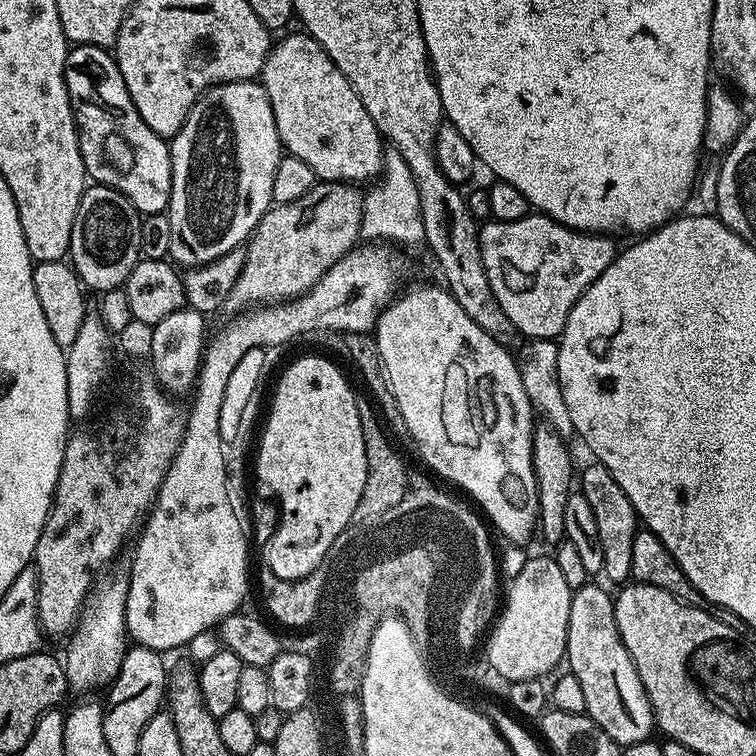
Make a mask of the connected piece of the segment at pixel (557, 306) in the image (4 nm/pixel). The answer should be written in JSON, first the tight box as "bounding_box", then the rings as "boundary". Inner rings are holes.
{"bounding_box":[479,214,614,341],"boundary":[[[529,214],[518,222],[488,222],[479,229],[480,253],[486,261],[490,290],[498,298],[498,306],[510,318],[513,329],[538,340],[551,341],[559,337],[566,318],[579,296],[610,266],[614,255],[613,241],[599,234],[575,232],[543,214]]]}

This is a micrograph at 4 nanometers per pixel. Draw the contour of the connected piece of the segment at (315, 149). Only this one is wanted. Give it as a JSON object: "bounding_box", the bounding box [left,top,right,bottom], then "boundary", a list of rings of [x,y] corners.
{"bounding_box":[262,31,382,181],"boundary":[[[289,31],[285,40],[271,45],[262,73],[281,145],[287,155],[302,158],[321,181],[373,179],[382,168],[382,137],[376,123],[330,54],[307,31],[299,31]]]}

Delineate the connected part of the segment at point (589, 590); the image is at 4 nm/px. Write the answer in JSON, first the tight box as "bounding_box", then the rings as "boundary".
{"bounding_box":[566,582,656,746],"boundary":[[[594,582],[573,591],[566,664],[570,674],[582,685],[582,694],[586,697],[584,712],[614,743],[627,746],[653,735],[656,713],[652,711],[638,666],[634,666],[634,658],[630,658],[618,634],[613,597]]]}

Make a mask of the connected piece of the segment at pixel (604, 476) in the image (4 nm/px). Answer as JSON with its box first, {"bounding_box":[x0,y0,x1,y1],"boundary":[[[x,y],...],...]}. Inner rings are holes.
{"bounding_box":[578,462,638,582],"boundary":[[[591,462],[584,468],[584,473],[579,473],[578,484],[580,480],[579,495],[586,498],[586,502],[590,502],[590,510],[594,510],[594,518],[598,521],[598,534],[602,542],[602,552],[604,558],[603,575],[609,576],[612,580],[620,580],[624,582],[631,577],[632,563],[630,557],[634,554],[634,538],[638,531],[638,517],[634,506],[630,502],[630,498],[626,494],[626,490],[622,490],[622,486],[618,486],[618,482],[614,482],[614,474],[610,474],[610,470],[606,470],[606,466],[599,462]]]}

